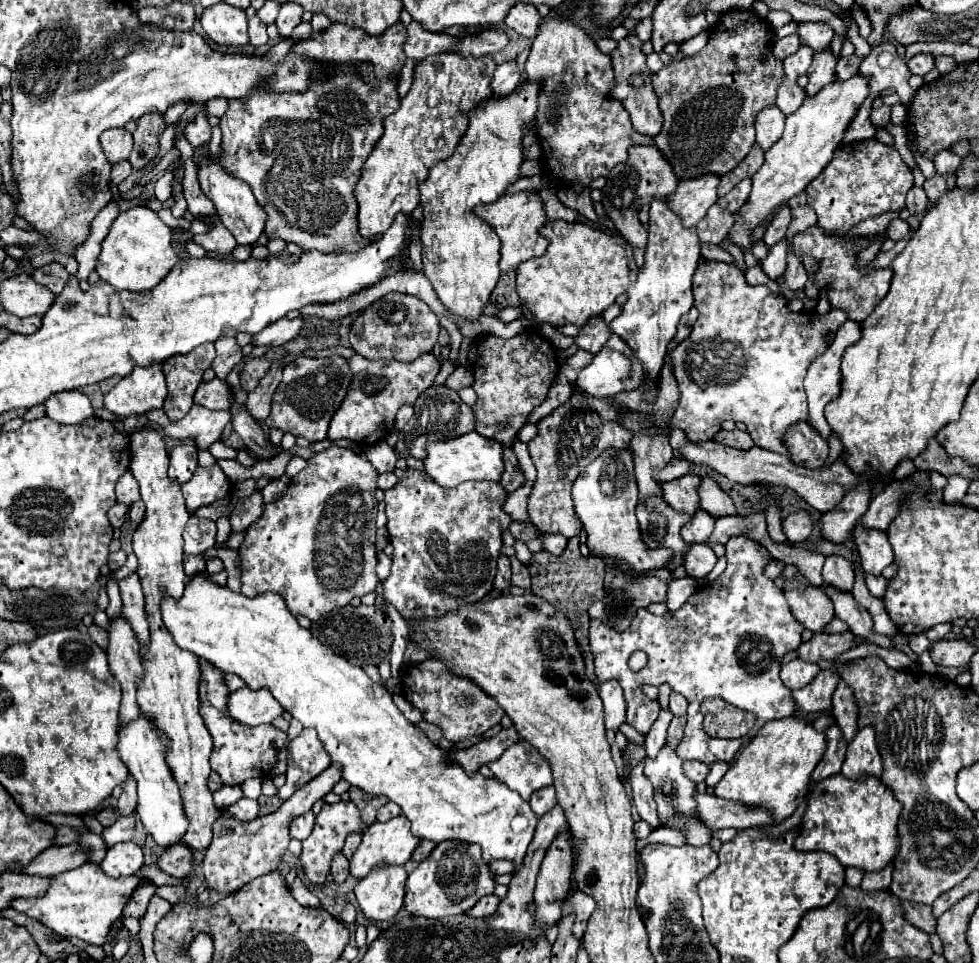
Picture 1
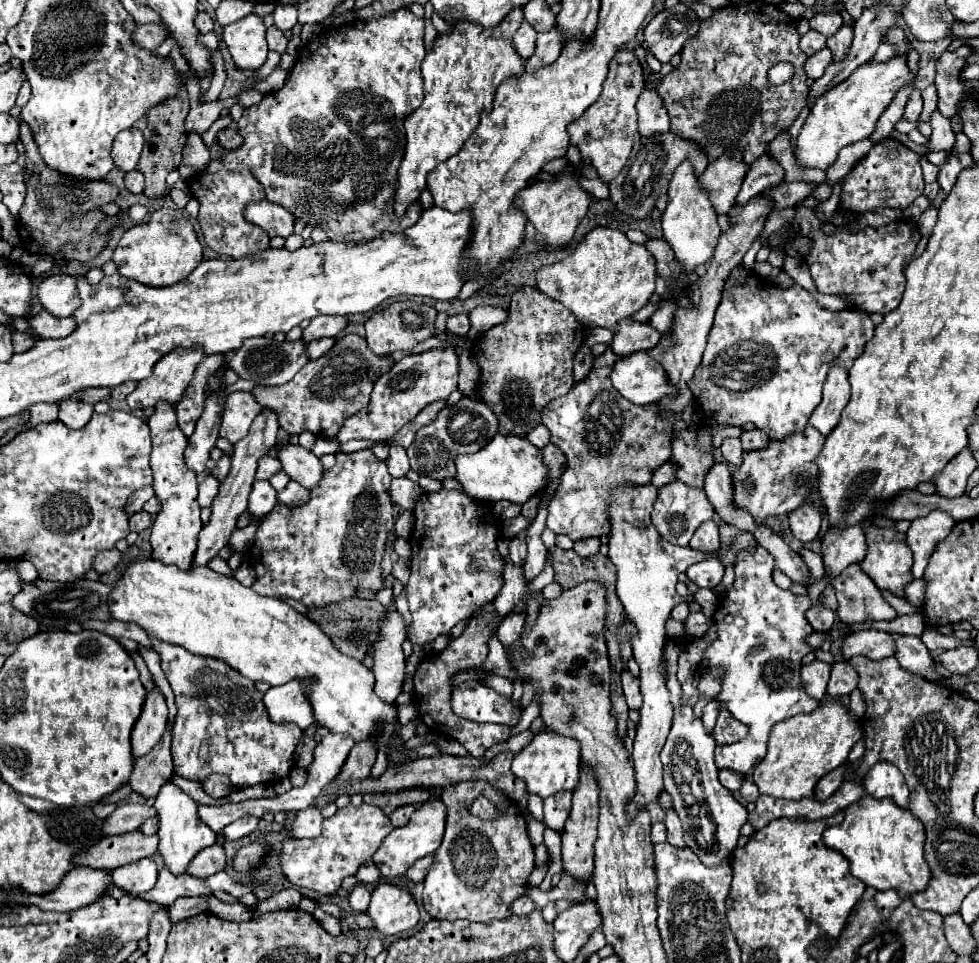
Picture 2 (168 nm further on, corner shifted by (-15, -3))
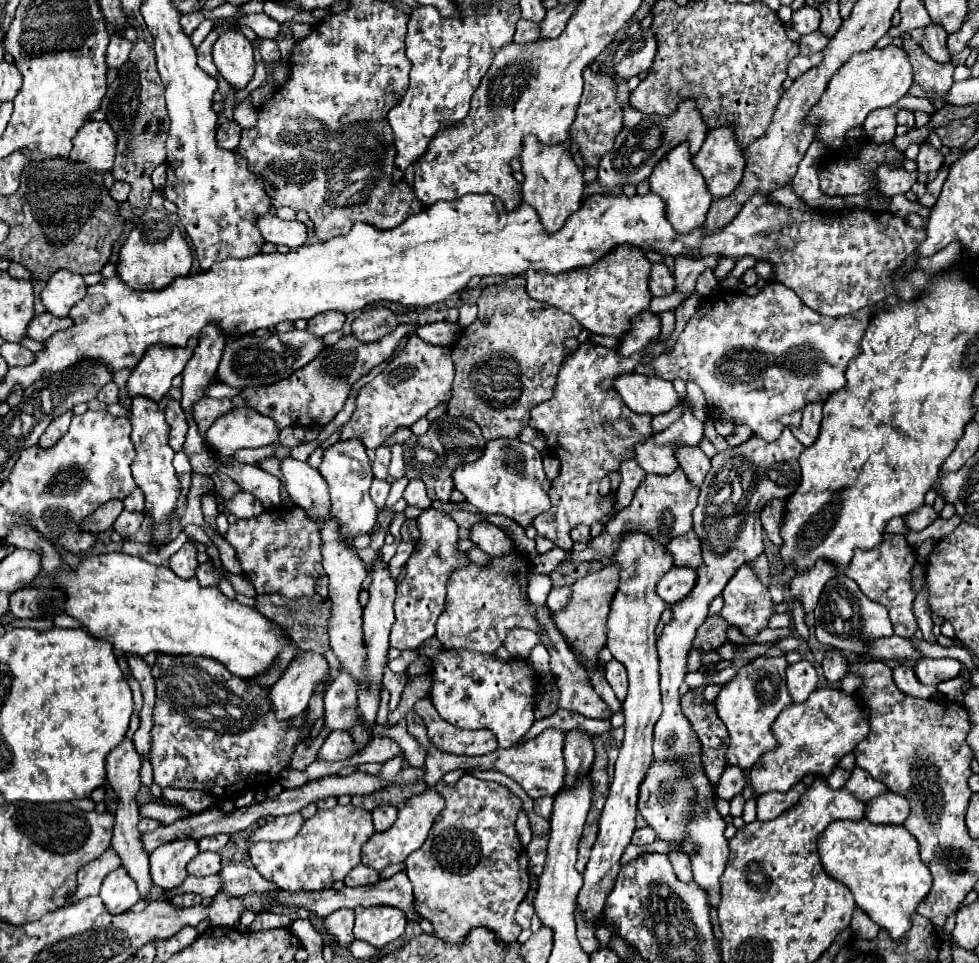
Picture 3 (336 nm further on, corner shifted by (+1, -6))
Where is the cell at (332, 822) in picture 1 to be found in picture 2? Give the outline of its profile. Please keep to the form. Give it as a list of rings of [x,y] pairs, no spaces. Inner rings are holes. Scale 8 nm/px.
[[[362,803],[360,807],[346,805],[338,809],[332,817],[322,821],[322,833],[316,839],[284,839],[280,849],[280,865],[284,877],[308,891],[318,895],[334,895],[340,889],[344,877],[354,875],[358,867],[368,861],[382,839],[392,831],[388,815],[376,805]]]

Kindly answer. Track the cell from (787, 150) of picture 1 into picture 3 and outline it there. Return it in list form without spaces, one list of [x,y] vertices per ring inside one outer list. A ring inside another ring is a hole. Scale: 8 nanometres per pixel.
[[[890,44],[886,48],[872,48],[868,52],[854,54],[830,80],[820,102],[808,112],[806,122],[814,124],[814,136],[828,148],[842,148],[846,132],[862,126],[872,110],[894,106],[912,86],[912,66],[908,54]]]

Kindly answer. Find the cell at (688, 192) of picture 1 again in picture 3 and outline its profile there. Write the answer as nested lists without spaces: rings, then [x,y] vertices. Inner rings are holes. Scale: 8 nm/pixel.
[[[730,126],[714,130],[692,158],[692,164],[704,176],[712,198],[732,192],[744,172],[744,156],[736,144],[734,130]]]

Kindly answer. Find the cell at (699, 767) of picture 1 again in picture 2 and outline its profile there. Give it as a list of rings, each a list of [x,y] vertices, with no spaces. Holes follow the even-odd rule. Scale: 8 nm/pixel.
[[[720,769],[718,777],[720,777],[720,783],[722,783],[726,789],[730,789],[732,793],[740,791],[742,781],[744,781],[744,775],[742,775],[742,773],[736,773],[736,771],[732,771],[732,769]]]

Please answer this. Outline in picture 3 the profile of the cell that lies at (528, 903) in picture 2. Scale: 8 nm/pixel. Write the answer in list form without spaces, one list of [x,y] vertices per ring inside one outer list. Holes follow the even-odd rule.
[[[524,900],[524,902],[518,906],[514,920],[516,920],[516,924],[518,924],[520,928],[526,930],[526,928],[530,928],[530,918],[532,918],[532,914],[534,914],[534,908]]]

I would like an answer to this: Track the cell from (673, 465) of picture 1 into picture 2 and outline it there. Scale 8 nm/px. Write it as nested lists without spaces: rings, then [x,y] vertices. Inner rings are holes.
[[[664,463],[660,469],[652,471],[652,481],[650,483],[660,489],[662,485],[668,485],[668,481],[674,481],[674,473],[676,473],[674,465],[672,463]]]

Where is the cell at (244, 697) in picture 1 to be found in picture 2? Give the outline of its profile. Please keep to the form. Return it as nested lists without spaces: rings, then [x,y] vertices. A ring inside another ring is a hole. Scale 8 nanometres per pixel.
[[[298,679],[270,687],[264,693],[264,705],[274,723],[296,723],[300,729],[308,729],[314,723],[312,705]]]

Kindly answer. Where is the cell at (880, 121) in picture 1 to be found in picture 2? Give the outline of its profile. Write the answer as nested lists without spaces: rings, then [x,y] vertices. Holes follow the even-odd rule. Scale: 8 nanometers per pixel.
[[[912,91],[910,97],[908,97],[908,103],[906,103],[906,109],[904,109],[904,119],[906,121],[918,121],[922,113],[922,95],[920,91]]]

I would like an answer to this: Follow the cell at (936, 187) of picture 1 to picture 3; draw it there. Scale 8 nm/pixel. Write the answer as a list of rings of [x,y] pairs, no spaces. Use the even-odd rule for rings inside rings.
[[[922,144],[920,148],[920,154],[916,158],[918,162],[918,172],[924,172],[924,174],[934,174],[942,168],[944,164],[944,156],[930,144]]]

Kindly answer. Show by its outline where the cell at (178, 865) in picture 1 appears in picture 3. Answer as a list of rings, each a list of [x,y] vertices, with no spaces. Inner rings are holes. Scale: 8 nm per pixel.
[[[198,852],[196,858],[188,862],[188,872],[192,876],[212,876],[220,872],[220,854],[218,852]]]

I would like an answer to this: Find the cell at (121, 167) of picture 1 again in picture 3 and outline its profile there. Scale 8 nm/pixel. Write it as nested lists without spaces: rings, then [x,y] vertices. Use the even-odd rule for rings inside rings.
[[[114,182],[114,186],[110,188],[110,196],[116,200],[116,202],[124,202],[130,194],[130,184],[126,182]]]

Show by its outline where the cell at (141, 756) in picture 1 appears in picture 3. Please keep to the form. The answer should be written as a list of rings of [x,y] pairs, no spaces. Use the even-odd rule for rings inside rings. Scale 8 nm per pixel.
[[[180,838],[170,844],[158,846],[150,854],[150,876],[152,882],[164,890],[176,888],[188,876],[186,864],[200,852],[198,840]]]

